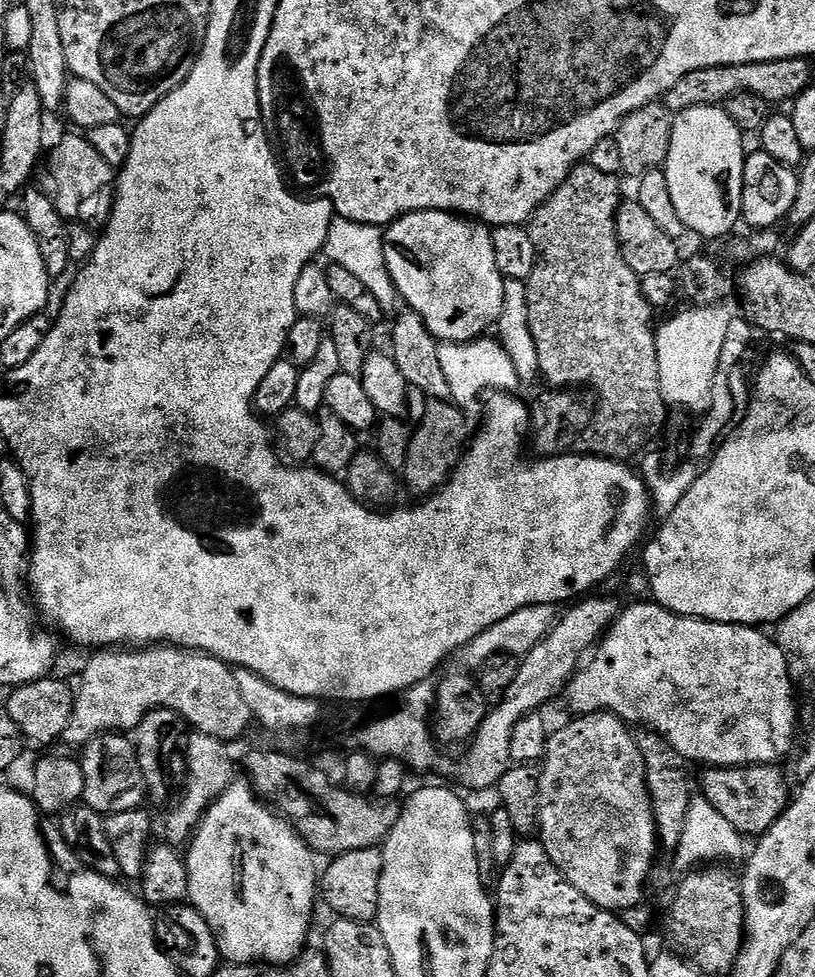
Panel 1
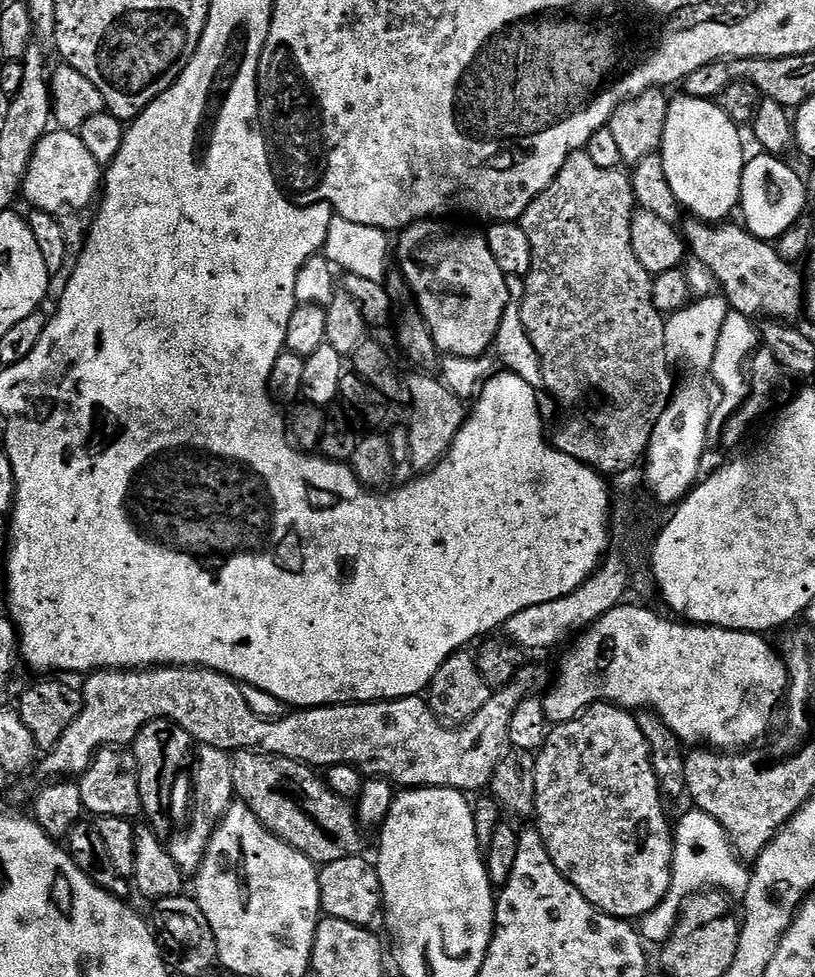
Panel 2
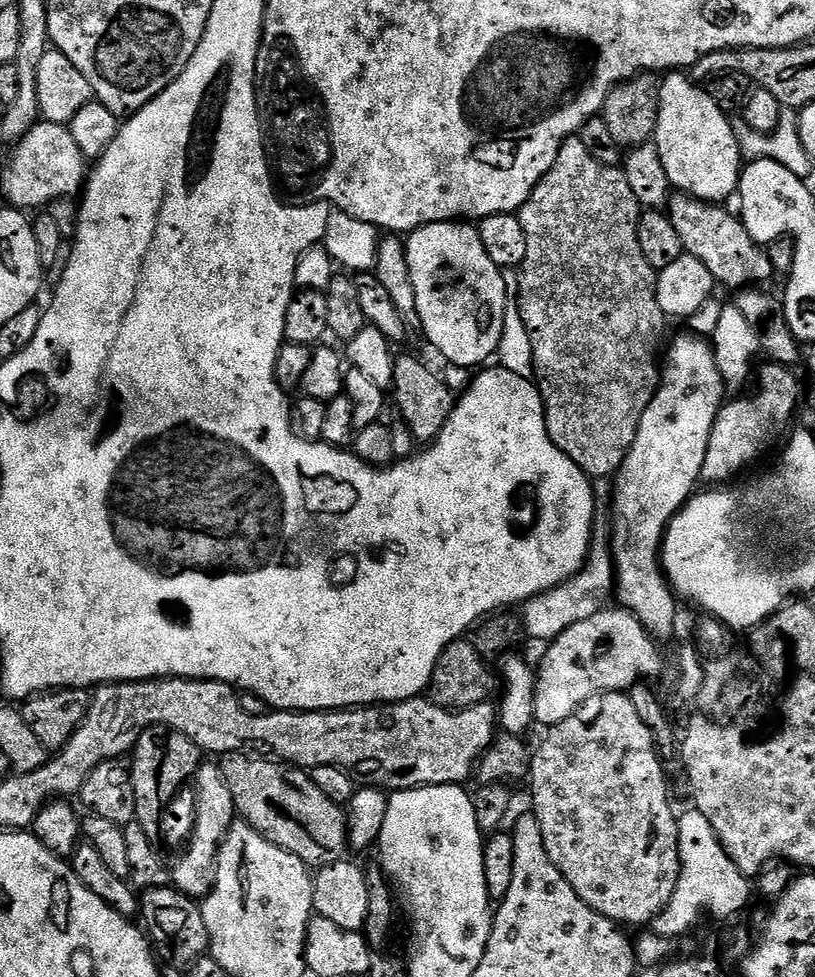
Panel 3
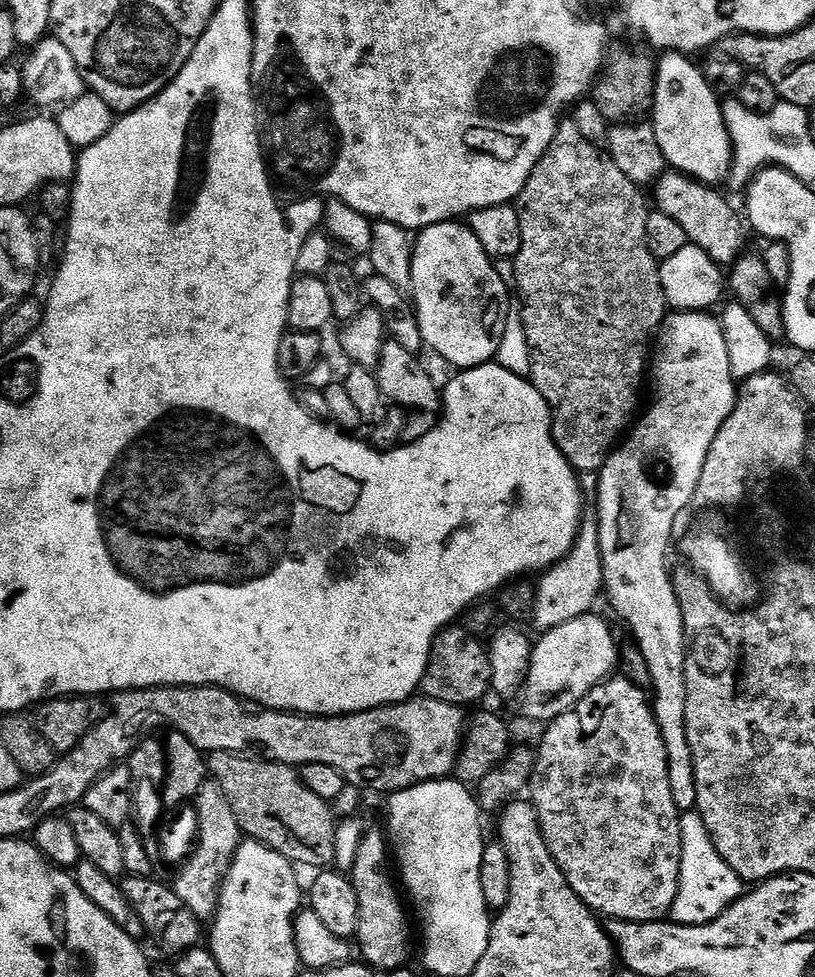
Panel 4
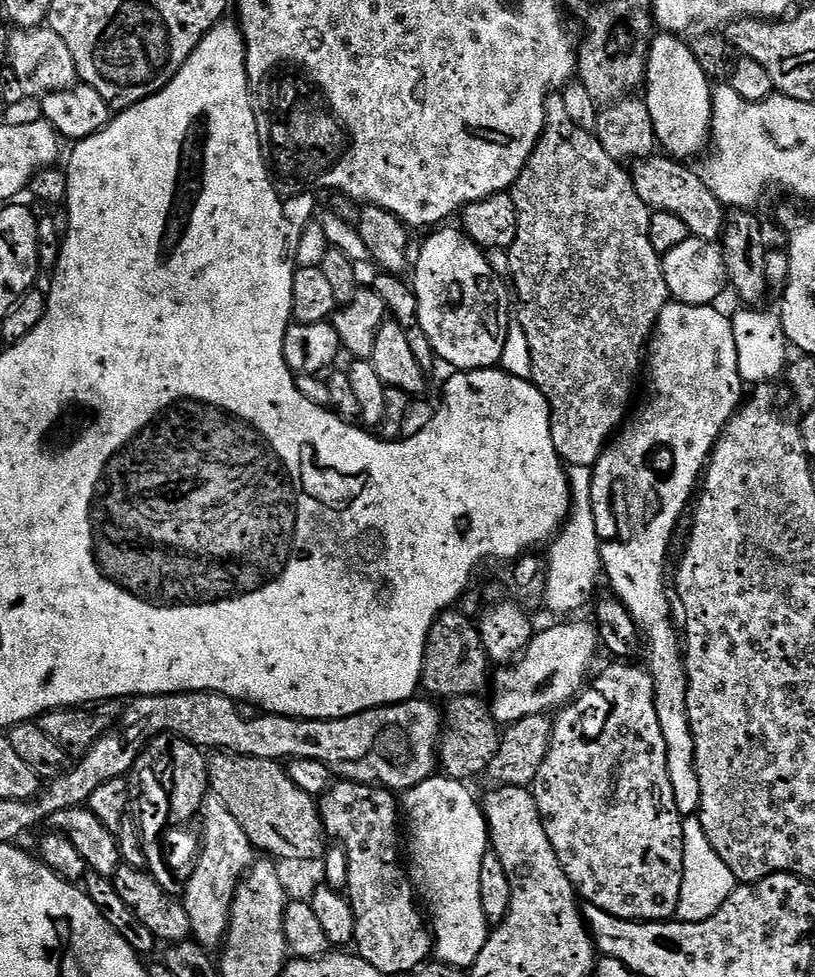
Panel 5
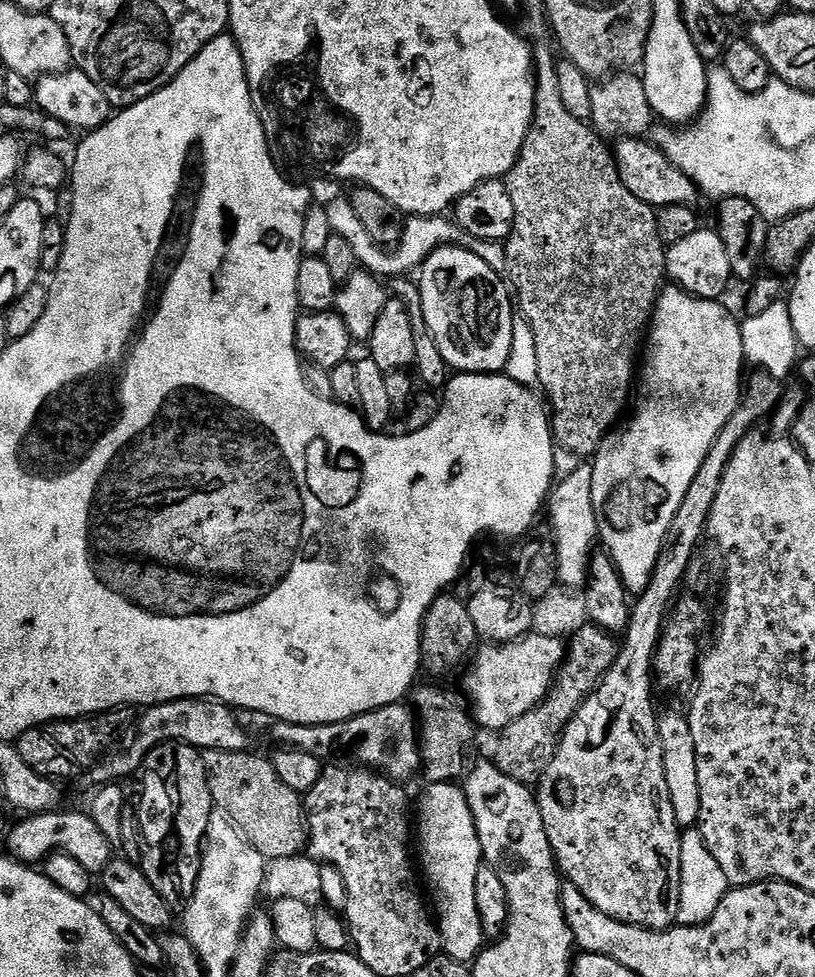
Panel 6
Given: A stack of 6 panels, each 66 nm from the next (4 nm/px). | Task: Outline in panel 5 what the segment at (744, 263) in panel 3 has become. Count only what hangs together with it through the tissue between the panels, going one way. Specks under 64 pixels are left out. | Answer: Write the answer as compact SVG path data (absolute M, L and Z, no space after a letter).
M657 154L649 156L647 160L635 161L630 168L634 190L653 212L665 212L682 218L689 233L699 240L719 241L724 235L725 205L720 204L718 198L714 198L699 171L695 167L687 168L684 164L687 163L667 154Z

